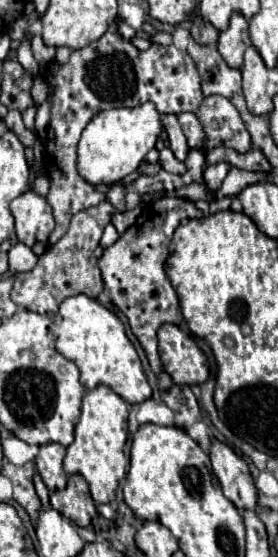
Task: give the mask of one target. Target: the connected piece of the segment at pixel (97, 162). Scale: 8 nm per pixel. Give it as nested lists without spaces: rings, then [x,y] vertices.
[[[144,103],[132,109],[100,111],[86,125],[78,141],[78,173],[90,185],[120,183],[126,175],[136,171],[144,155],[150,149],[154,149],[160,131],[162,131],[160,113],[152,103]]]

